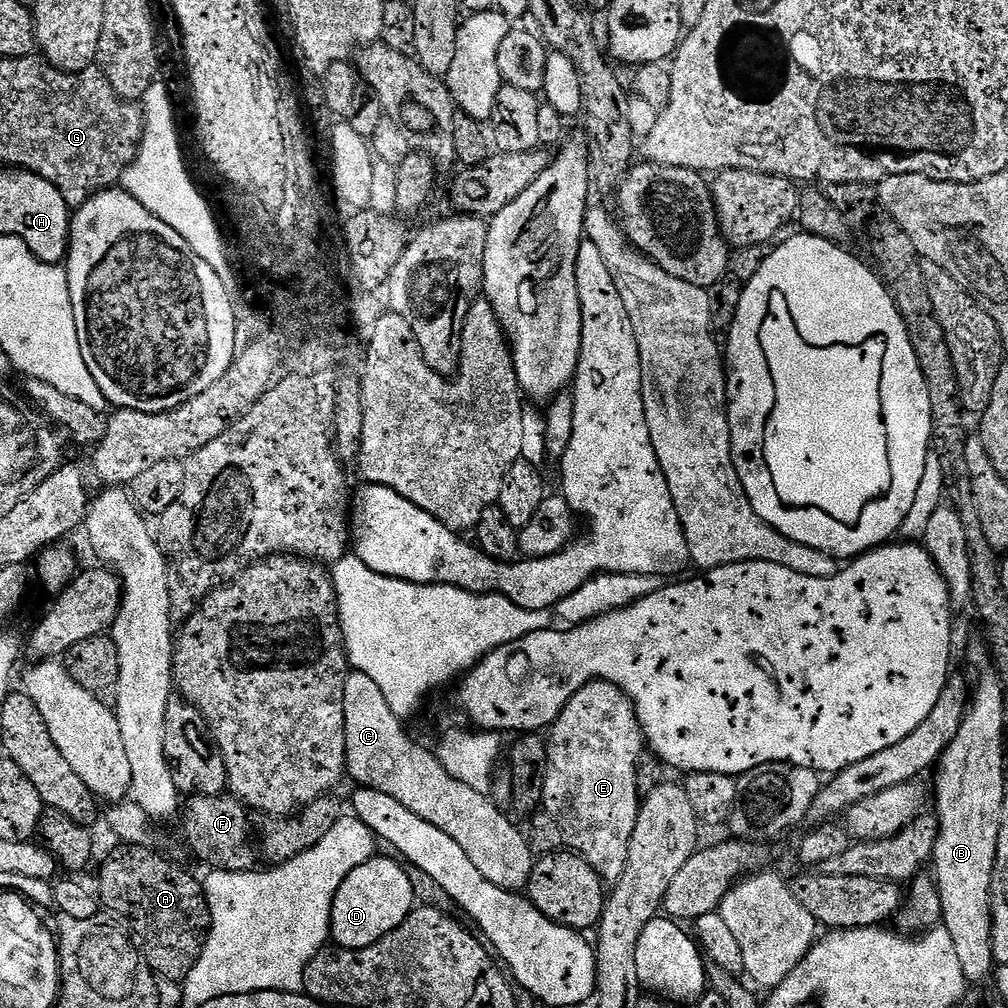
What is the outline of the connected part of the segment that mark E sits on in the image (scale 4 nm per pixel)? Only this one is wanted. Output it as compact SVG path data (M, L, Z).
M591 680L586 686L579 688L566 701L562 714L558 714L558 718L553 722L550 731L547 733L546 743L548 745L548 769L546 770L543 811L548 812L550 818L554 818L554 822L558 822L558 826L562 826L565 845L575 852L576 855L582 857L600 875L601 880L609 885L614 885L618 882L618 878L622 878L622 870L626 870L626 854L630 850L630 838L634 834L634 826L638 822L642 799L636 785L636 767L638 766L638 758L646 750L646 741L644 739L644 732L640 729L640 723L636 717L634 706L630 702L628 695L622 690L618 690L618 686L614 686L605 680Z

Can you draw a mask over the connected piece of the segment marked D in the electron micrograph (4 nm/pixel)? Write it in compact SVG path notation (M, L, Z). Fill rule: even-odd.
M383 854L367 860L362 866L350 870L346 882L338 886L338 894L332 899L332 931L330 940L337 948L365 948L378 938L386 938L390 930L402 926L402 922L417 903L408 868L399 859L387 860Z

